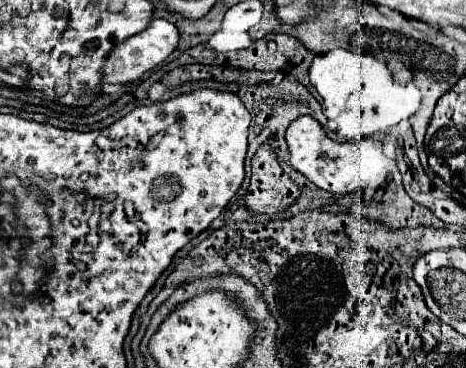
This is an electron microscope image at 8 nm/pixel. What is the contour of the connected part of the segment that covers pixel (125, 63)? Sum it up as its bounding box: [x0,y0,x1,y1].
[105,20,179,84]

